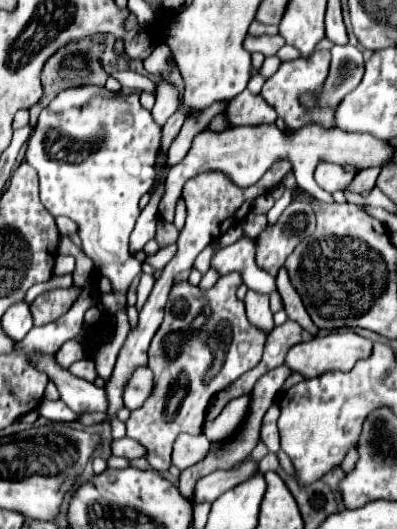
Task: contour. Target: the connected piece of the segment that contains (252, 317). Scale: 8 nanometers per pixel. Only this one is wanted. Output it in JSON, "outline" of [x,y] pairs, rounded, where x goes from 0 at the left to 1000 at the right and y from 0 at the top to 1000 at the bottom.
{"outline":[[[627,550],[617,561],[617,580],[622,580],[622,603],[632,611],[642,611],[642,618],[678,629],[678,622],[688,618],[688,592],[678,584],[678,558]]]}

